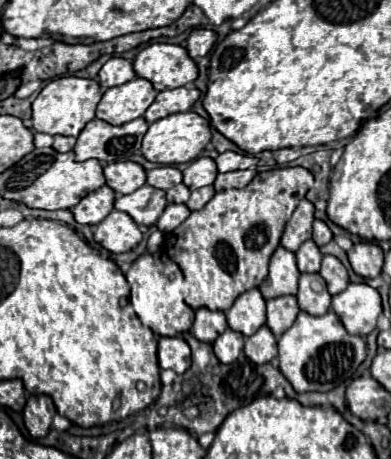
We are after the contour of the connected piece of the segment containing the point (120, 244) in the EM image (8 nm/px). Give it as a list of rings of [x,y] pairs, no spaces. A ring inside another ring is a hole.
[[[112,211],[102,223],[96,225],[94,241],[110,253],[126,253],[142,239],[138,225],[122,211]]]

